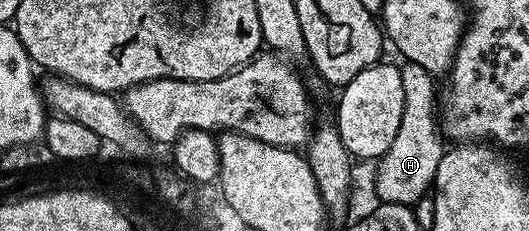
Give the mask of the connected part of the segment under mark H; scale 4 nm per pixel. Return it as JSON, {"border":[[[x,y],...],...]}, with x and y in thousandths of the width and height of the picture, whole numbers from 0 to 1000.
{"border":[[[764,264],[758,286],[758,346],[766,364],[766,485],[758,485],[758,554],[750,554],[750,593],[735,658],[715,688],[707,723],[707,788],[718,874],[783,896],[798,857],[809,853],[822,801],[826,710],[834,710],[841,615],[826,524],[824,342],[803,294],[796,294],[796,277]]]}

